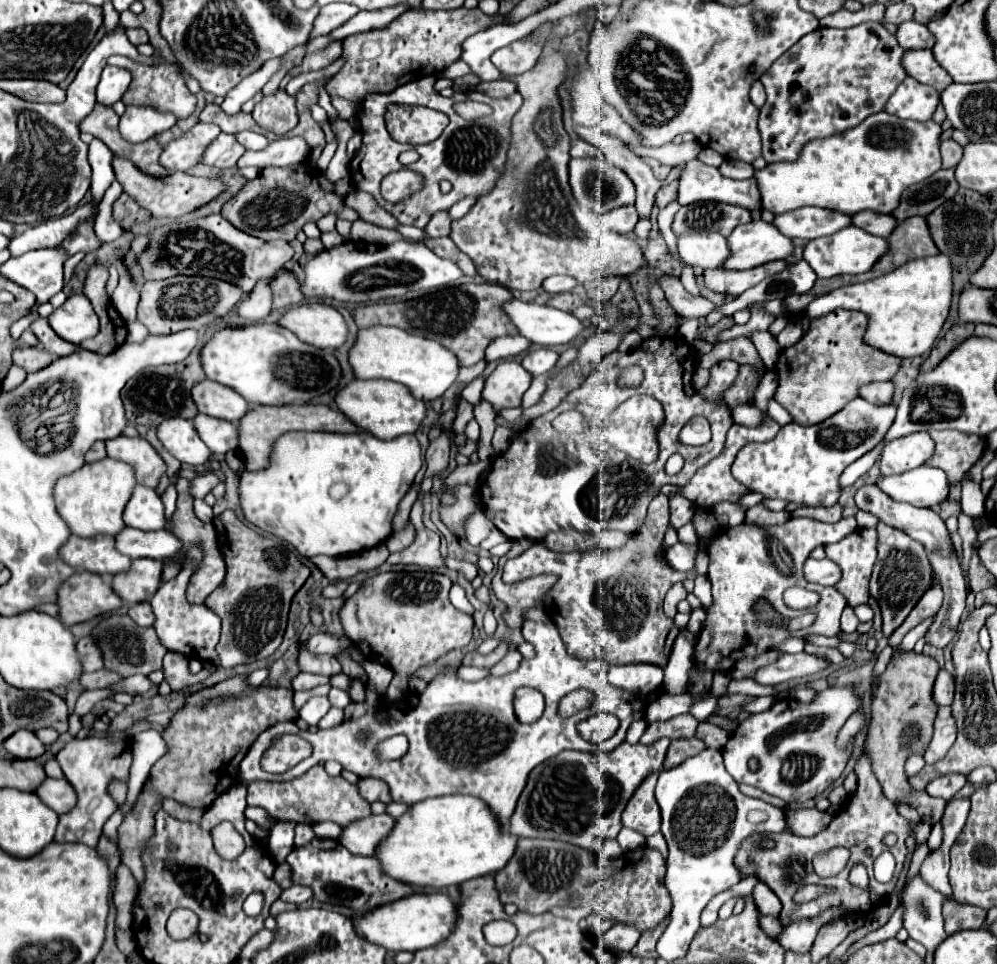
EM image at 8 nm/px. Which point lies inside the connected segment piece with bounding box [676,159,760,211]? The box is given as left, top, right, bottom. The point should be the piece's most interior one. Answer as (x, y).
(698, 182)

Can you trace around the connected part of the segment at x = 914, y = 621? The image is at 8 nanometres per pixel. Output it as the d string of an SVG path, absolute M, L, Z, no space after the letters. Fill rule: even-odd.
M934 577L934 587L930 587L930 591L926 591L926 595L918 601L918 605L912 609L912 613L906 617L906 621L890 635L888 639L888 645L892 649L896 649L900 645L900 641L904 639L904 635L914 629L918 623L922 623L924 619L928 619L930 615L936 615L938 609L942 605L942 589L940 589L940 583L938 579Z

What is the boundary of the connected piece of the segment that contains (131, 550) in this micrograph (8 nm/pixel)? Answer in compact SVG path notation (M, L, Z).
M124 527L116 537L116 549L130 559L150 557L150 559L166 559L182 549L182 543L168 535L168 531L140 531L132 527Z

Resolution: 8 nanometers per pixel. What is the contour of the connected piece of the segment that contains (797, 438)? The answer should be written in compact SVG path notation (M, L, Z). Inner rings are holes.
M856 397L842 411L818 425L786 425L770 443L746 445L732 465L732 475L768 499L784 499L794 505L830 507L838 503L838 477L842 471L882 443L894 423L894 417L894 403L874 405Z

